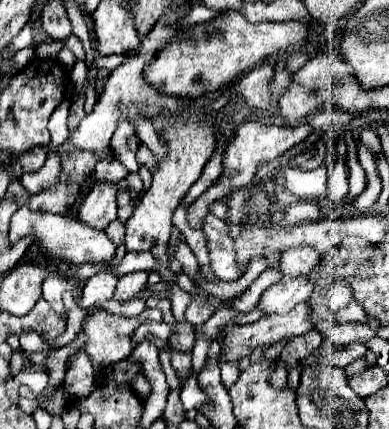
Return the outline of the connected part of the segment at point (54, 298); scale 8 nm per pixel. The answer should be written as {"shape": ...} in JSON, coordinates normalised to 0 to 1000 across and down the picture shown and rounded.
{"shape":[[[129,641],[113,664],[108,664],[108,678],[113,678],[113,697],[134,711],[134,720],[165,739],[170,725],[165,725],[165,706],[159,706],[159,688],[170,683],[170,674],[180,674],[180,660],[149,641]]]}

